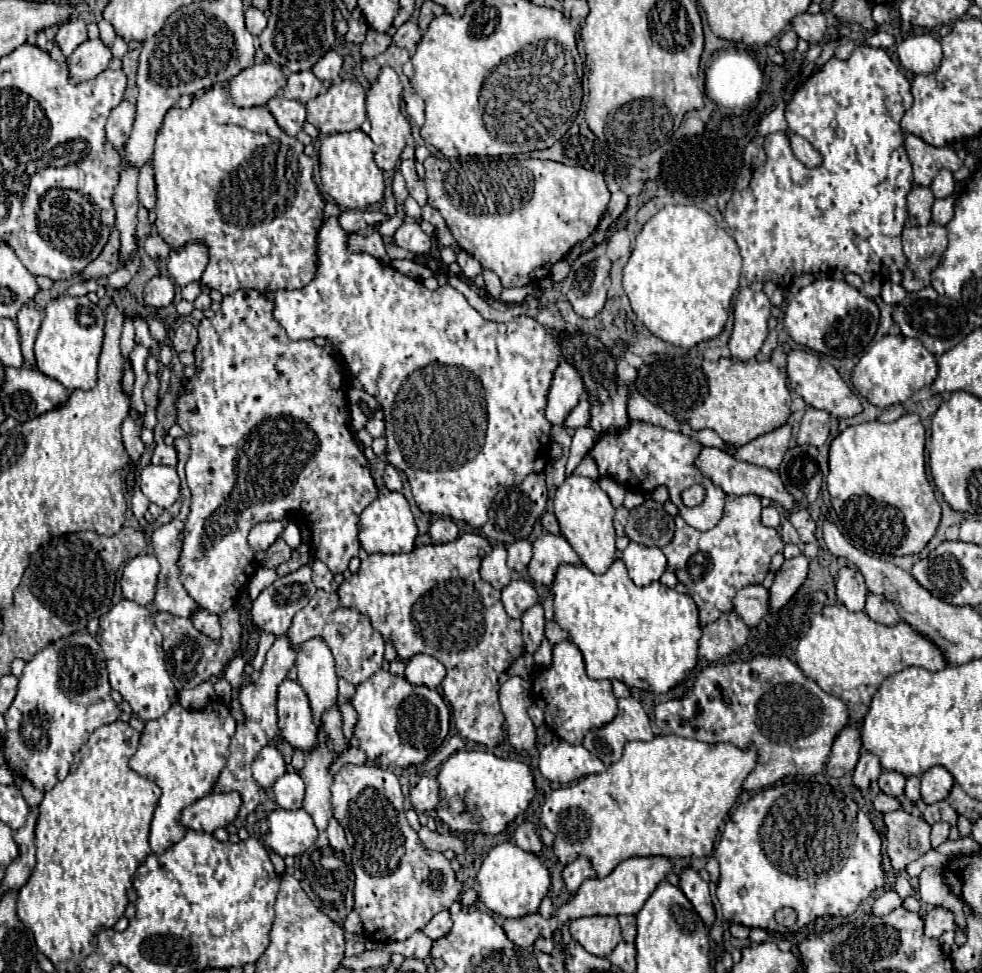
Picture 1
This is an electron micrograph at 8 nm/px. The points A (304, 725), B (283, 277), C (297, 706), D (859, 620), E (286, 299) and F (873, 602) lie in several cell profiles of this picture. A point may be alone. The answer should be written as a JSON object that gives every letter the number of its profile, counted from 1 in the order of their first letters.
{"A":1,"B":2,"C":1,"D":3,"E":4,"F":5}

